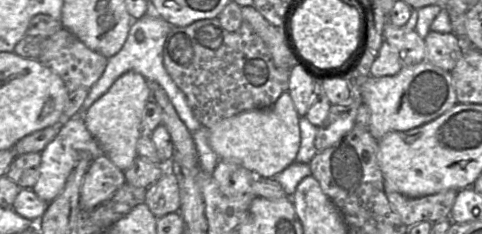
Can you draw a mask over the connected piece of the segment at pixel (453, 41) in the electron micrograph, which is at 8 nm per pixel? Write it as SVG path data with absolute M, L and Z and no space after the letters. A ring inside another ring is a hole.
M430 30L425 39L426 60L451 72L463 56L461 43L453 33L439 33Z

